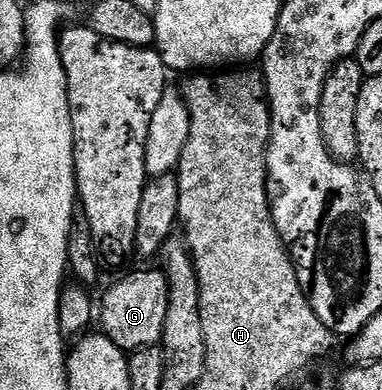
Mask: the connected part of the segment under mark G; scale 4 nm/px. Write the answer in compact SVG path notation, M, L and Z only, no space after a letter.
M161 269L138 270L135 274L126 274L115 286L110 286L100 298L100 322L102 318L101 333L106 334L122 350L133 352L143 350L149 346L158 346L164 332L164 316L168 316L168 280Z

